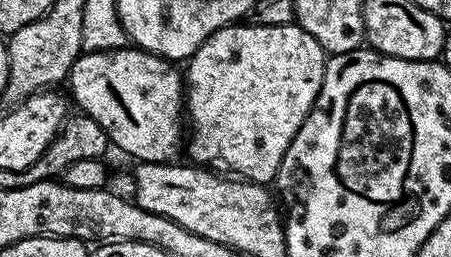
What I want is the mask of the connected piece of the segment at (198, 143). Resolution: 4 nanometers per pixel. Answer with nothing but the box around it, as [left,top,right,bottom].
[186,24,326,184]

